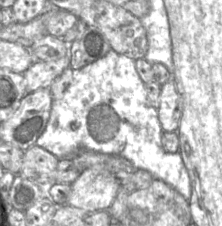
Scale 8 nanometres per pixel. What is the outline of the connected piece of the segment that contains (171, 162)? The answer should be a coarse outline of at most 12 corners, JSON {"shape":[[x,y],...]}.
{"shape":[[135,61],[74,70],[35,145],[123,157],[189,202]]}

